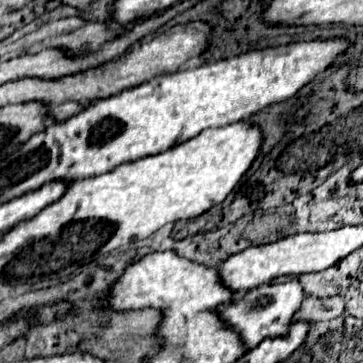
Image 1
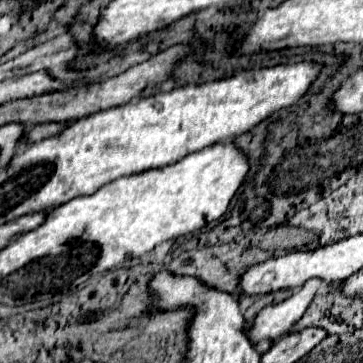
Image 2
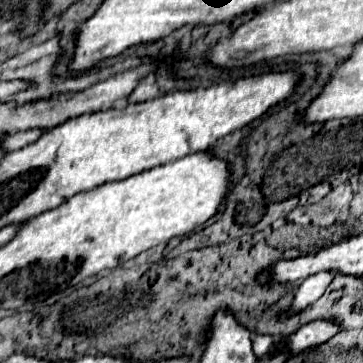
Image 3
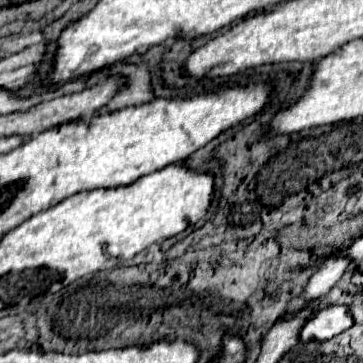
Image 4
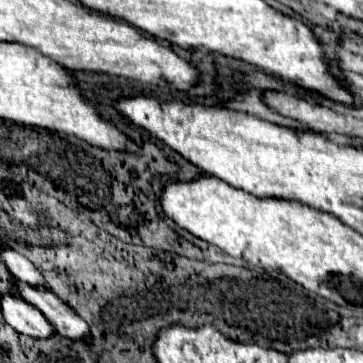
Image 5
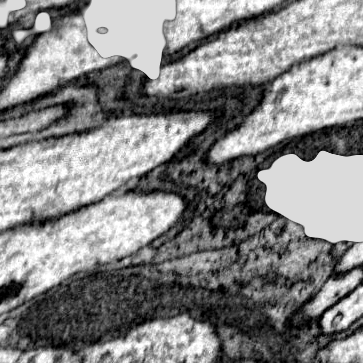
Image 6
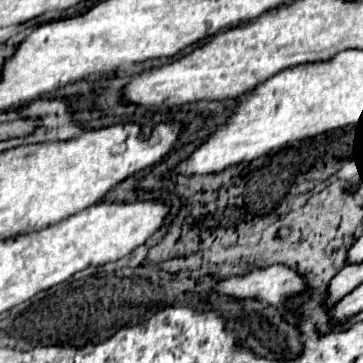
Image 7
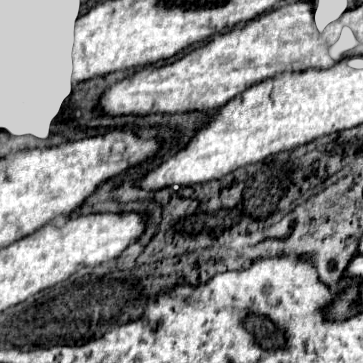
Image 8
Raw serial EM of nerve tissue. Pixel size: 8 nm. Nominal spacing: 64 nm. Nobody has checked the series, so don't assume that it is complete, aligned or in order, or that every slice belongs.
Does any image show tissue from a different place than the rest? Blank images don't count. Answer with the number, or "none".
none

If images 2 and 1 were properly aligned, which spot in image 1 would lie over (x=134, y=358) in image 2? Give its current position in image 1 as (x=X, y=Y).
(x=129, y=343)

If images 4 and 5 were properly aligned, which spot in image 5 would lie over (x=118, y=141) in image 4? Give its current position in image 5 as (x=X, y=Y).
(x=244, y=141)

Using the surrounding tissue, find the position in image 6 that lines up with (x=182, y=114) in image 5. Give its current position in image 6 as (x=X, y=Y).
(x=180, y=114)

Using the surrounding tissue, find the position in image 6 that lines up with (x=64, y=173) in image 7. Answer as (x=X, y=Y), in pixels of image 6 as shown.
(x=64, y=173)

